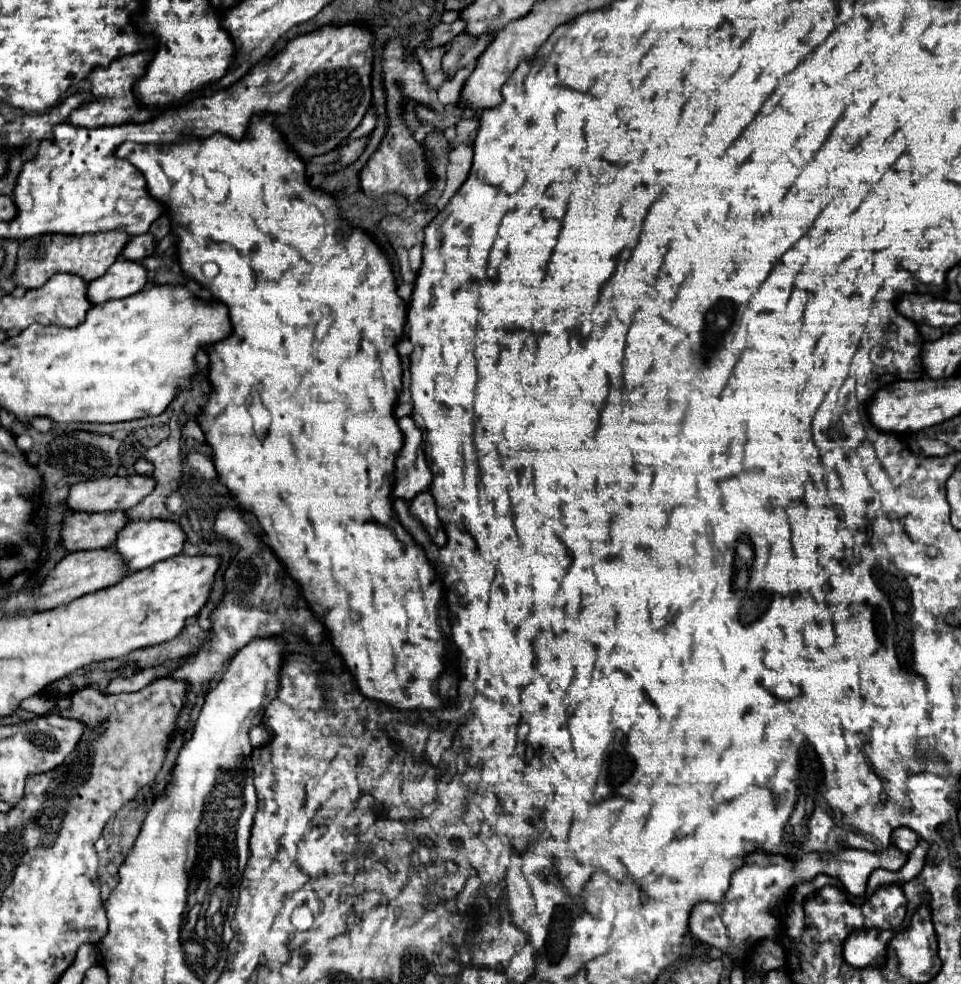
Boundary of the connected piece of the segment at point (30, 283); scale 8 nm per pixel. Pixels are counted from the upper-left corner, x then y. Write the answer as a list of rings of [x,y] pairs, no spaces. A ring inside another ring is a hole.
[[[110,231],[106,235],[82,235],[82,239],[62,239],[62,235],[42,235],[42,239],[26,239],[20,245],[26,247],[26,255],[20,255],[12,281],[18,287],[36,289],[42,287],[56,273],[78,275],[84,281],[98,279],[98,275],[104,275],[110,263],[118,259],[126,241],[128,235],[122,235],[120,231]]]

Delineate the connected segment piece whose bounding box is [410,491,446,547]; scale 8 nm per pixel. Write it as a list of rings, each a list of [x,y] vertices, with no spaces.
[[[424,491],[410,501],[410,513],[412,513],[412,517],[416,517],[418,521],[424,523],[424,527],[432,535],[434,543],[438,543],[440,547],[446,543],[446,531],[436,515],[436,503],[434,503],[434,497],[430,495],[430,491]]]

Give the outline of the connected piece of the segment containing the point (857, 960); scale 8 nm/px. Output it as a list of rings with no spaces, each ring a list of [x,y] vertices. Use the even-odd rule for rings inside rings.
[[[858,929],[844,941],[844,961],[852,967],[878,967],[886,963],[886,945],[896,931],[890,929]]]

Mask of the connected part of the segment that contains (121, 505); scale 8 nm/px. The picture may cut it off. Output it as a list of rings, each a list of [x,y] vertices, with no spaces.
[[[144,475],[126,477],[100,477],[92,481],[74,483],[70,487],[66,509],[68,511],[126,511],[138,505],[154,489],[154,479]]]

